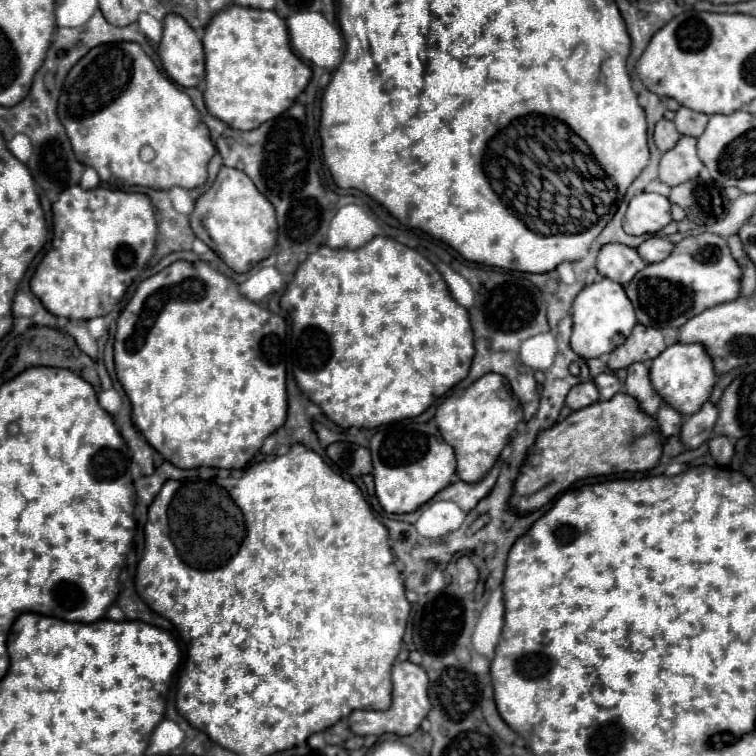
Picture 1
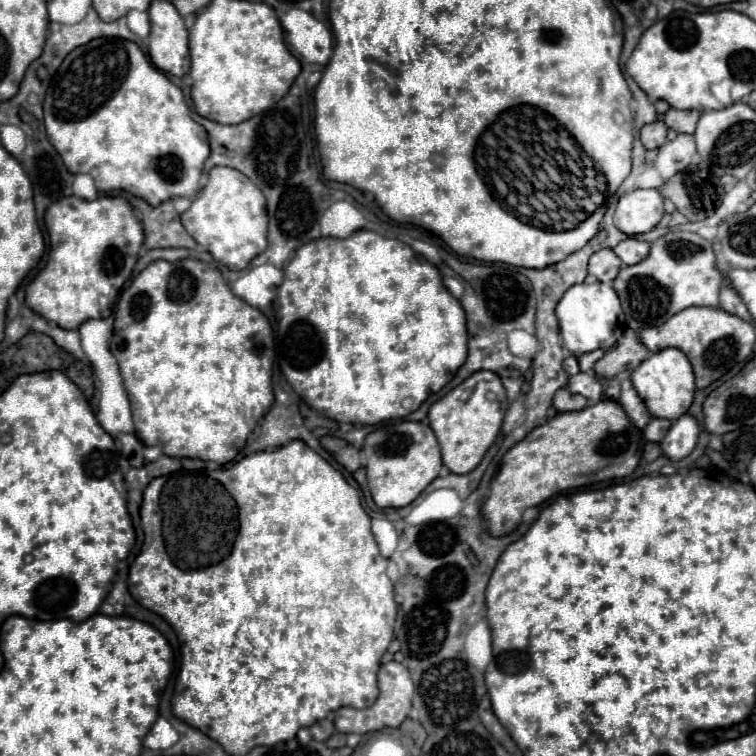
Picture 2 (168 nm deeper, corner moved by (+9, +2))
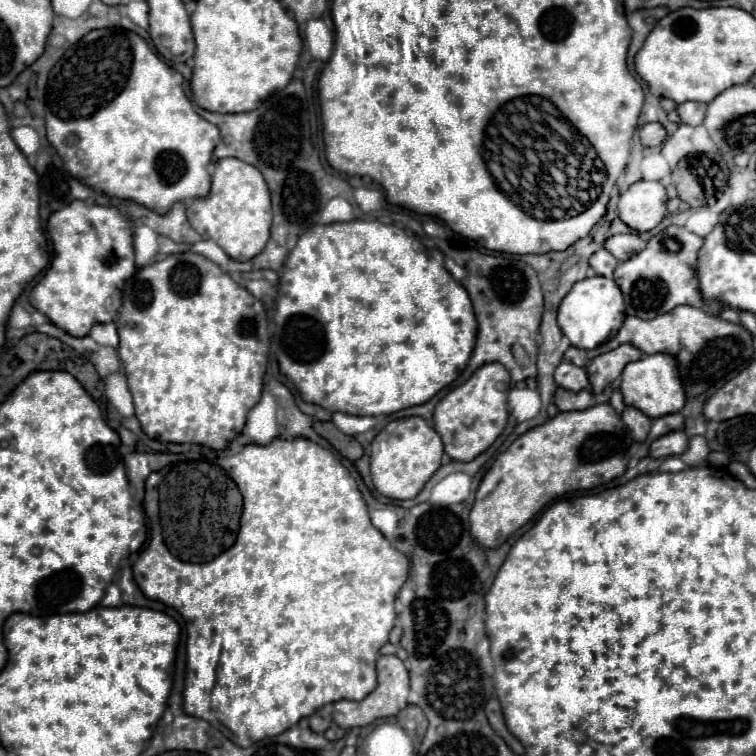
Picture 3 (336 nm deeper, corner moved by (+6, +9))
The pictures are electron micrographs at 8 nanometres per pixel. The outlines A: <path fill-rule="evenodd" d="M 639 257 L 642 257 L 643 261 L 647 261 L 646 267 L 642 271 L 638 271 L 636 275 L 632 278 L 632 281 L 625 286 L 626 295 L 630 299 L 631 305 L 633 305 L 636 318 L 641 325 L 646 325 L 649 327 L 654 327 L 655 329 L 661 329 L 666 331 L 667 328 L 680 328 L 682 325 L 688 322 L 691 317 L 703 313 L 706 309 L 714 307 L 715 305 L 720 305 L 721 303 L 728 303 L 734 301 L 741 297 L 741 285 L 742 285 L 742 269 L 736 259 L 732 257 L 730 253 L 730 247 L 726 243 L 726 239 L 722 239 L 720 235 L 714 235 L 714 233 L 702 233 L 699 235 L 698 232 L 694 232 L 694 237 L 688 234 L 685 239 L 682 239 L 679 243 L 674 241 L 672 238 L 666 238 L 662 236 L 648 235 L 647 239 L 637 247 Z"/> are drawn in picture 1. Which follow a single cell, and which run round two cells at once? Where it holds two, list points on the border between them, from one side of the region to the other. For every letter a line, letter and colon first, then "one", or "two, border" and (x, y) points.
A: two, border (675, 244), (669, 255), (662, 260), (647, 264)

